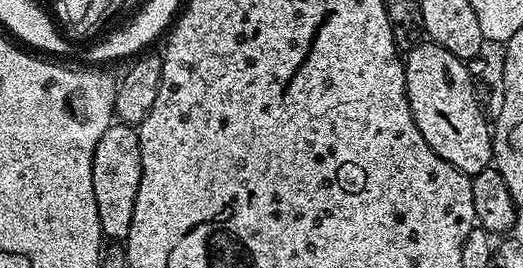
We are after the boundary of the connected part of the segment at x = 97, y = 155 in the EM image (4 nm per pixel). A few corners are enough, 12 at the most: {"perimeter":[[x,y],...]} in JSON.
{"perimeter":[[113,123],[92,156],[105,238],[125,240],[142,183],[140,134]]}

